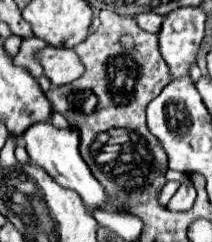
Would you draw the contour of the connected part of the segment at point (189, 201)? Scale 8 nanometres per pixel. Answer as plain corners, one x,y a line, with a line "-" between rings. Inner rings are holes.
186,179
186,181
180,185
180,189
176,191
176,195
170,199
168,209
170,209
170,211
188,211
188,209
192,209
194,201
196,201
196,189
194,189
192,181

